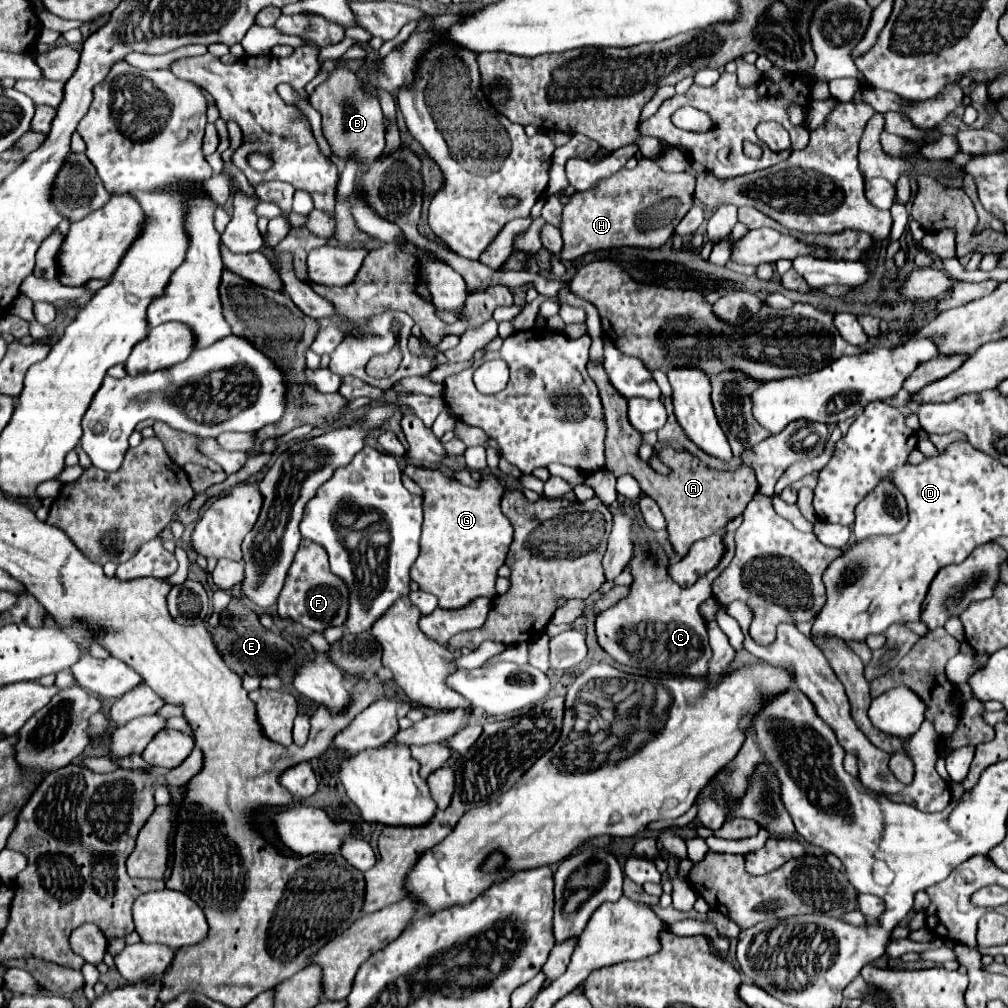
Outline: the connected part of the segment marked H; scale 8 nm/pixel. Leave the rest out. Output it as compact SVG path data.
M639 160L637 168L613 174L601 180L597 188L575 192L571 202L563 208L563 250L561 260L577 260L587 252L639 246L639 248L659 248L675 232L679 220L693 206L695 182L679 182L679 174L665 174L657 168L653 160Z

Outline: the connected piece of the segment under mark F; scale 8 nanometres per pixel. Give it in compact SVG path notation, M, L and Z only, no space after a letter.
M301 540L301 546L289 568L289 576L285 580L285 588L281 590L277 606L279 616L291 618L309 630L323 632L329 626L345 624L349 608L349 592L345 588L345 582L335 574L331 574L325 548L321 548L311 540Z

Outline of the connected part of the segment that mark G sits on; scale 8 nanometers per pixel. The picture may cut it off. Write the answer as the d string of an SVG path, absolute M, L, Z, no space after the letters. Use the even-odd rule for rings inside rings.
M407 464L403 470L413 482L423 488L423 530L421 530L421 552L411 568L411 580L421 586L421 590L431 592L439 598L439 608L463 608L477 596L495 596L495 580L497 570L503 566L509 544L513 540L513 528L509 518L501 512L499 500L503 494L503 486L495 476L483 476L479 488L463 486L457 480L451 480L439 470L421 468L415 464Z

